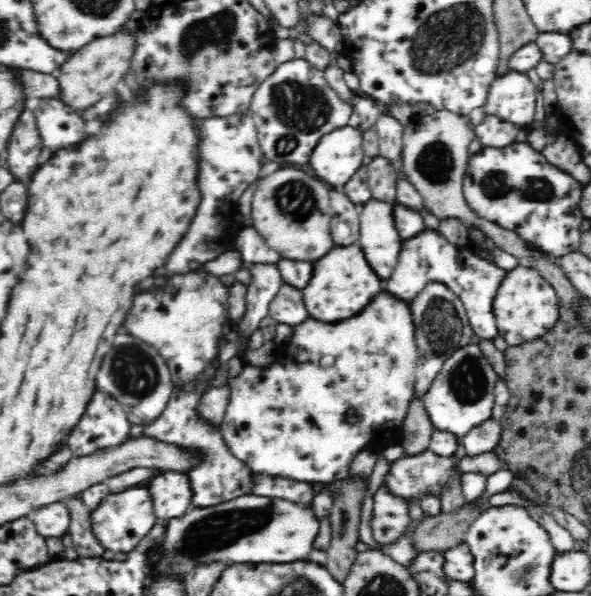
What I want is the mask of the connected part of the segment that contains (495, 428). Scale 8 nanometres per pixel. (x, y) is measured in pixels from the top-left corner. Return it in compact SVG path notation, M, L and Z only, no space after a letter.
M495 418L484 421L480 427L470 429L468 433L460 438L464 445L465 453L473 456L485 451L494 450L500 443L502 426Z

